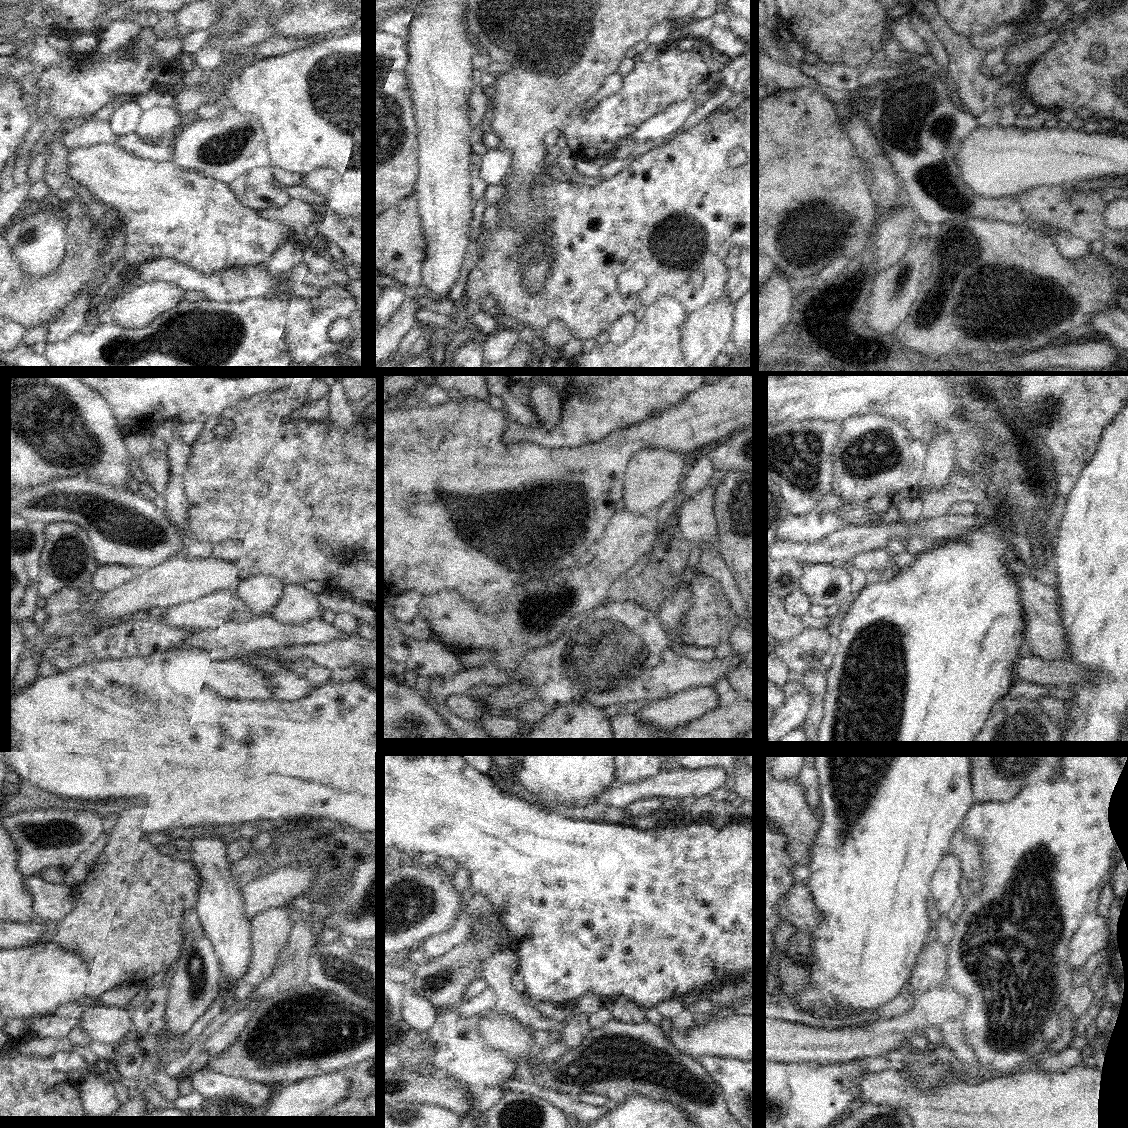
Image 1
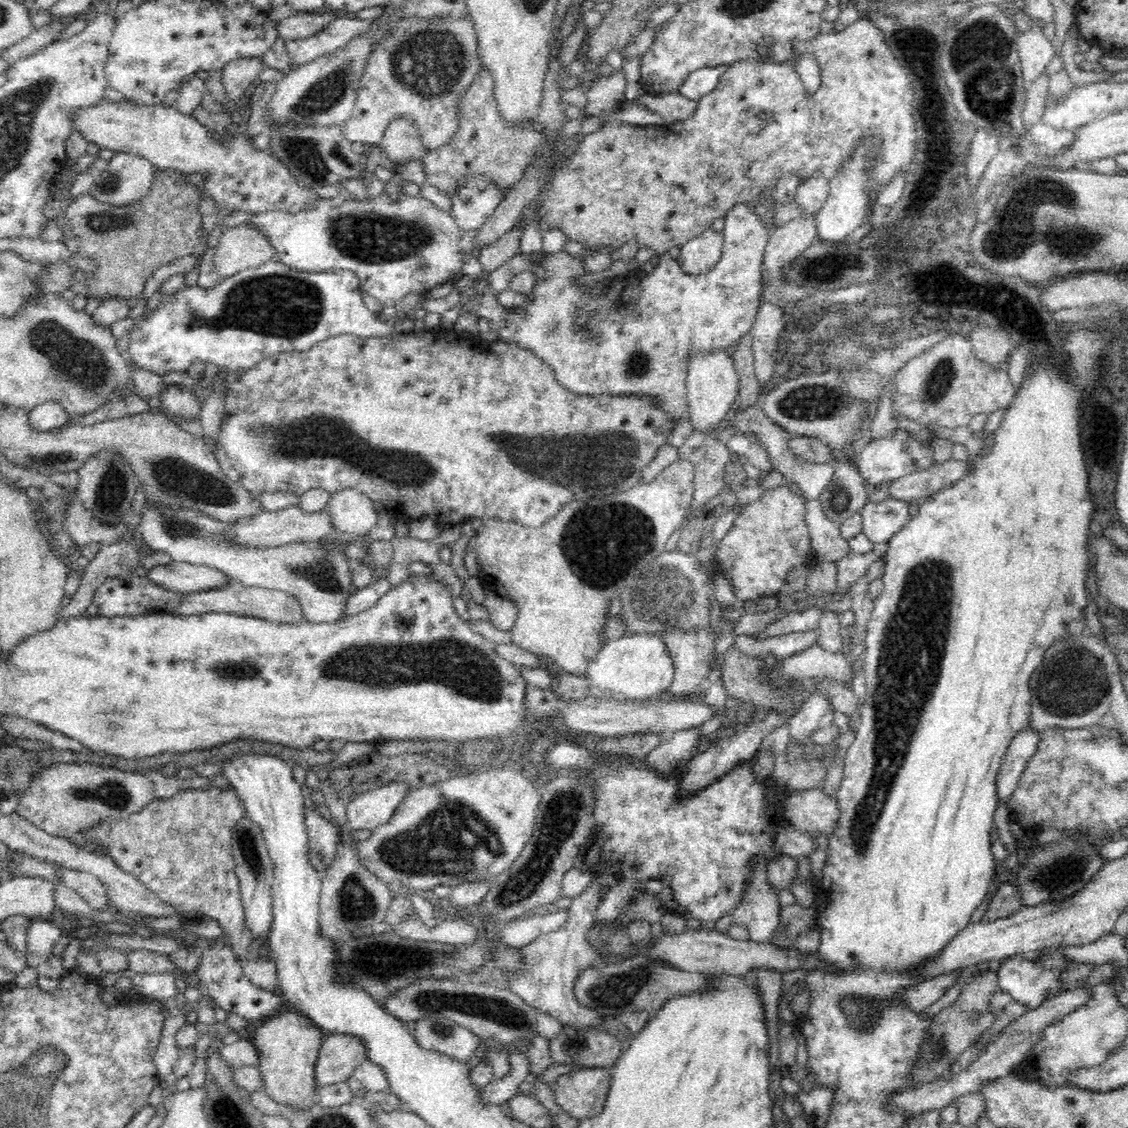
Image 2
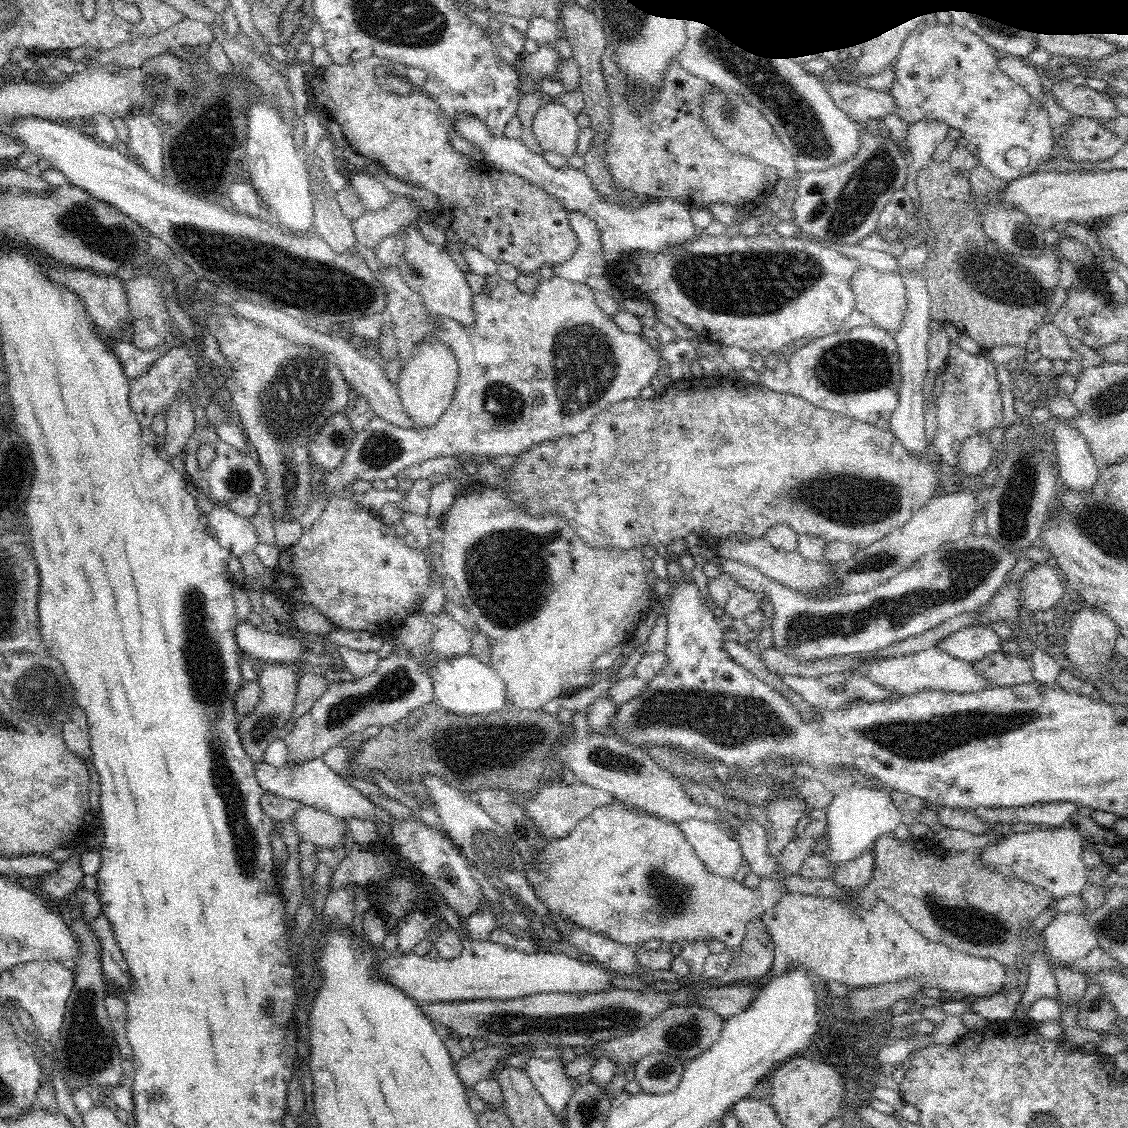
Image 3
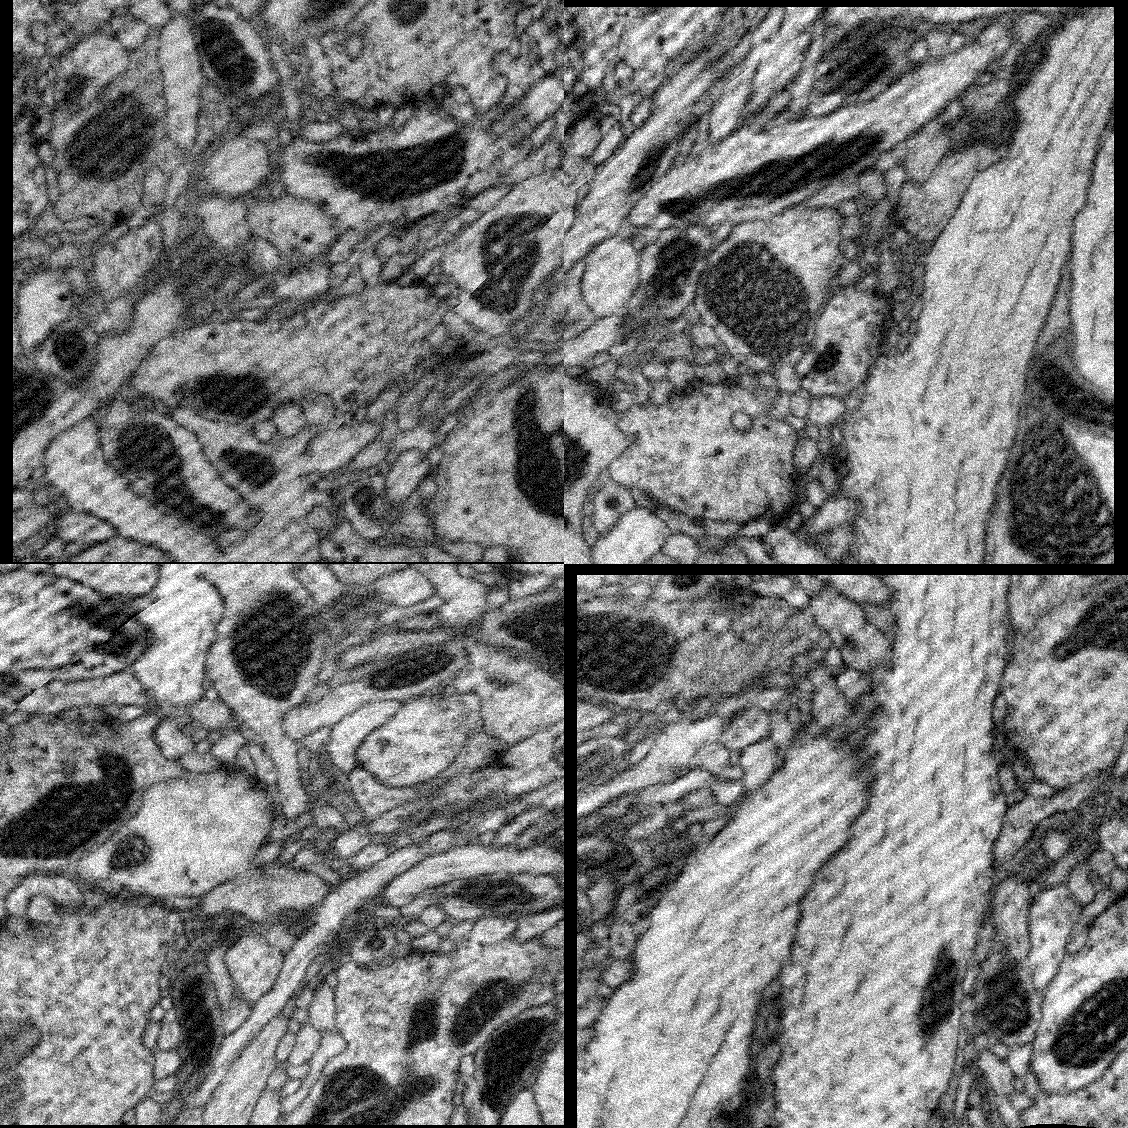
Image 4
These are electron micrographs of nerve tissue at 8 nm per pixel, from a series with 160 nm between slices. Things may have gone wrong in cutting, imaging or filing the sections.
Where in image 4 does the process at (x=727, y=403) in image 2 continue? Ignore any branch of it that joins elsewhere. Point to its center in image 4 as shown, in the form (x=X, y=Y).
(x=610, y=273)

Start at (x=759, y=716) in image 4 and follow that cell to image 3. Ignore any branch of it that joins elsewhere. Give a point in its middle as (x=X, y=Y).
(x=326, y=831)

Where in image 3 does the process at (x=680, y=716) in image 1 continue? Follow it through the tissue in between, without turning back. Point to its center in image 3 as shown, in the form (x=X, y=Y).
(x=259, y=643)

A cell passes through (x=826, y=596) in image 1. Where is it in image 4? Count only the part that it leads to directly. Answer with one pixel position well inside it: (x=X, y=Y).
(x=824, y=410)

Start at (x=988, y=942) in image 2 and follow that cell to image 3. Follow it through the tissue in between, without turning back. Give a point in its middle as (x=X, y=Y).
(x=18, y=928)

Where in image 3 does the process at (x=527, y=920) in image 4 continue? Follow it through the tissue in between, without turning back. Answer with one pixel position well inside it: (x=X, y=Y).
(x=548, y=1077)

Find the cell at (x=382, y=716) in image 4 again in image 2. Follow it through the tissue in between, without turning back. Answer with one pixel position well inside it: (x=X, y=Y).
(x=373, y=808)

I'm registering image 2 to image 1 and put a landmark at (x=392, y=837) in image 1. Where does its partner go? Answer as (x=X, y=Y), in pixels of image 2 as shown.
(x=443, y=761)

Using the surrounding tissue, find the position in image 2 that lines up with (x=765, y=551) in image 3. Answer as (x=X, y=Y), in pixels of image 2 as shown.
(x=362, y=495)

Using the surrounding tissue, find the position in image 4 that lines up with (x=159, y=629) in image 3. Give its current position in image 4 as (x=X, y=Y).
(x=899, y=528)

